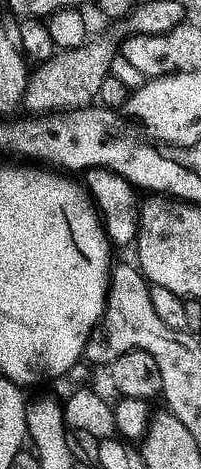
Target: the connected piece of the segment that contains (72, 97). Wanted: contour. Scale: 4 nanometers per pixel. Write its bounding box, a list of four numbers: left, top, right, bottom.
[25,42,114,113]

